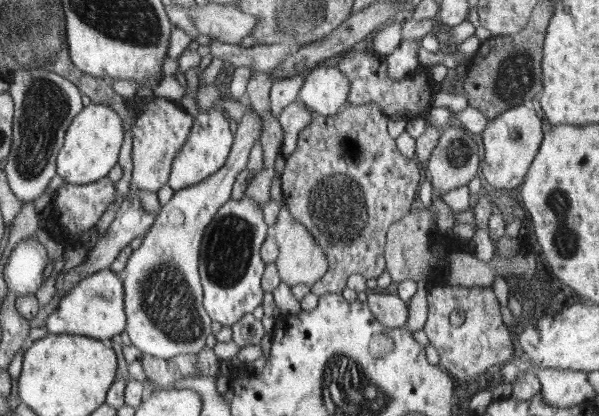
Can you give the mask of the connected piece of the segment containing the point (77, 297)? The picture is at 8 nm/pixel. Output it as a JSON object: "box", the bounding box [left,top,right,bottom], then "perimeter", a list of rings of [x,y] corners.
{"box":[45,268,126,340],"perimeter":[[[110,268],[83,277],[61,300],[46,319],[45,327],[51,334],[77,334],[97,340],[117,338],[126,330],[124,286],[121,275]]]}

